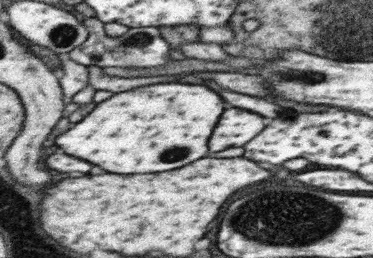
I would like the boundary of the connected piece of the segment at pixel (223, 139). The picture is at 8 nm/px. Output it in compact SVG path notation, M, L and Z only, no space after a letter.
M227 108L209 140L209 152L221 152L233 146L245 146L249 140L253 140L265 126L269 118L263 118L259 114L241 110L241 108Z

